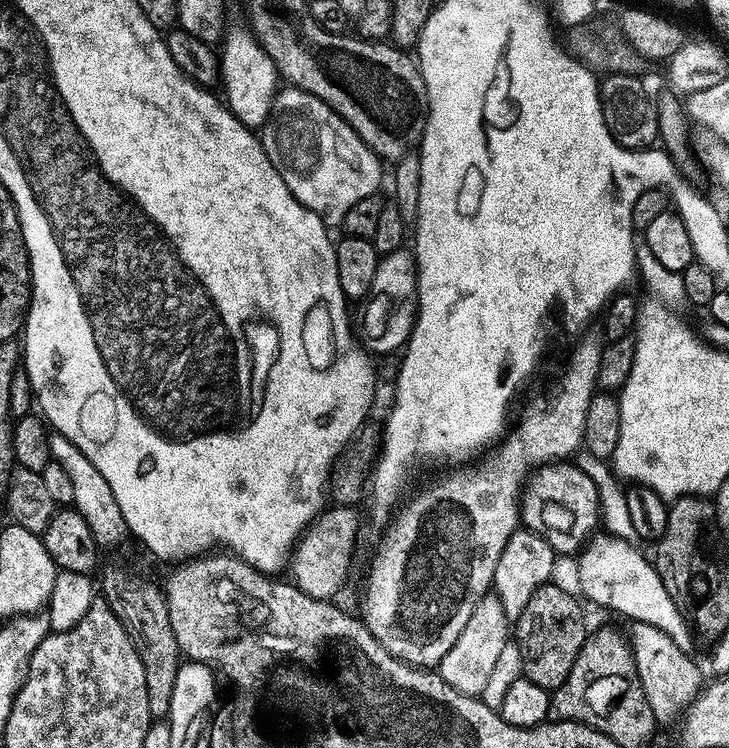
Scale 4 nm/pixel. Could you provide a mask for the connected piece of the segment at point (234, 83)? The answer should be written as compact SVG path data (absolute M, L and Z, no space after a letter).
M229 27L222 37L223 44L224 49L220 48L218 52L219 79L222 85L224 84L223 99L226 101L226 107L248 128L263 129L278 91L278 73L274 62L270 62L266 50L262 50L251 27Z

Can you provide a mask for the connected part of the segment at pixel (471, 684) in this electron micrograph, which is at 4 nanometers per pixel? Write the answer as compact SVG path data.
M489 594L478 602L474 614L470 614L470 622L466 622L466 630L458 634L458 642L450 646L450 654L442 658L438 669L440 677L454 690L467 696L479 696L480 691L486 686L486 678L490 678L490 670L494 670L494 662L502 646L509 643L510 626L506 621L500 601L495 595Z

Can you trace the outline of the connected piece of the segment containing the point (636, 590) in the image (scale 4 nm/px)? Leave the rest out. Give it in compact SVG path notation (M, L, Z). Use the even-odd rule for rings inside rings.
M593 535L579 553L580 565L576 568L580 588L584 591L583 599L593 600L600 608L621 612L622 615L629 616L629 621L654 626L668 635L678 647L691 649L694 636L684 613L676 605L674 598L666 594L666 586L662 586L662 578L653 563L649 559L647 561L634 547L633 543L620 540L617 536Z

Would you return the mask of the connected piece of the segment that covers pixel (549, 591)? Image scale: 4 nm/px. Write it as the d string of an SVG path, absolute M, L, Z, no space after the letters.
M549 582L534 590L534 598L526 602L526 610L514 622L514 642L520 648L524 663L524 676L538 686L555 690L566 682L578 650L582 650L590 628L584 625L581 601L571 596L556 582Z

